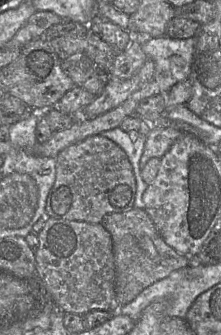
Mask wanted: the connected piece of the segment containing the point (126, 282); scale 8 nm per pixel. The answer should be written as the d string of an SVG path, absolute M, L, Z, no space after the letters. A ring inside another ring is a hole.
M132 208L105 216L100 222L110 233L115 265L115 295L123 306L133 301L144 289L169 276L173 271L192 264L192 258L180 255L165 243L144 209Z

